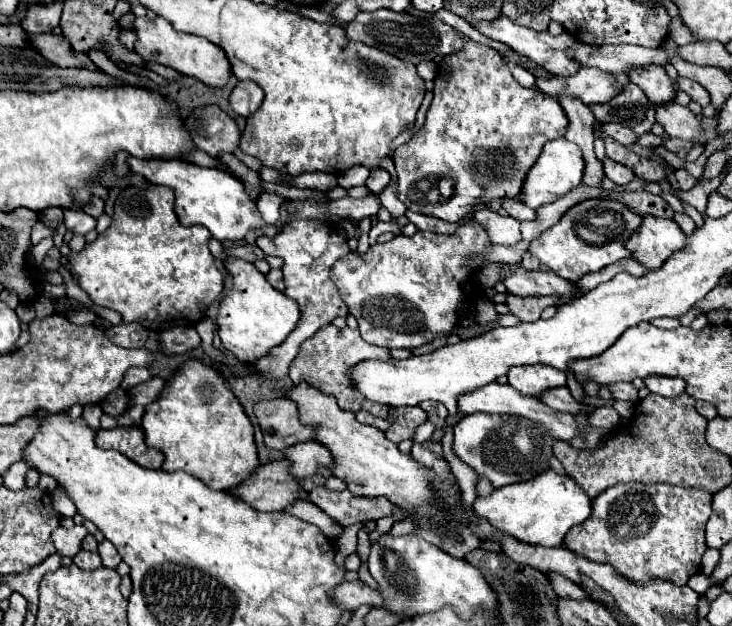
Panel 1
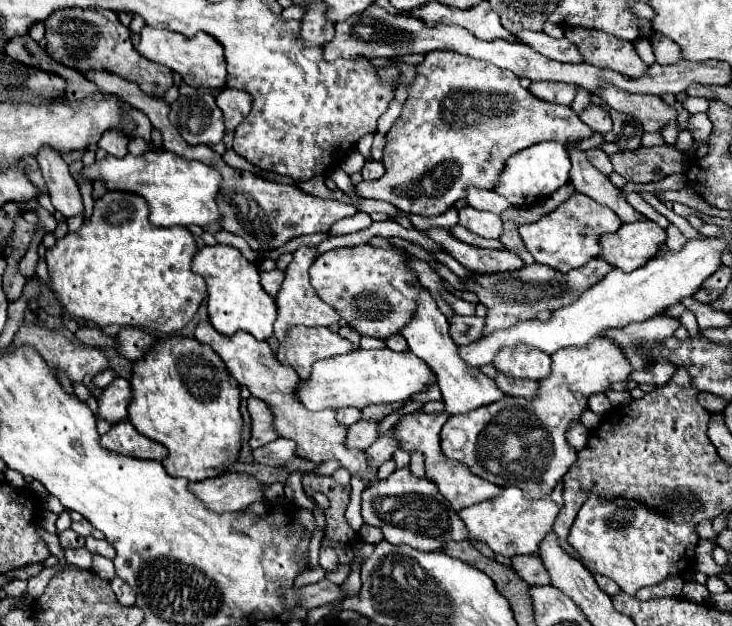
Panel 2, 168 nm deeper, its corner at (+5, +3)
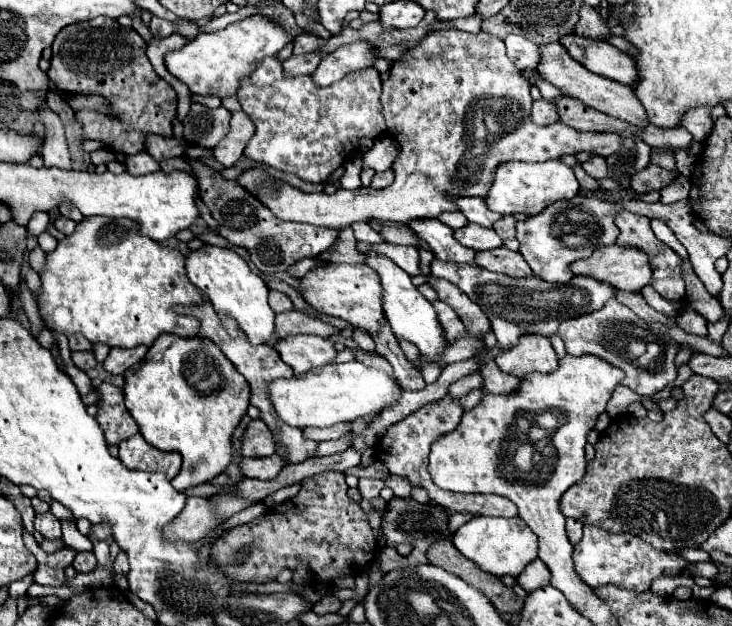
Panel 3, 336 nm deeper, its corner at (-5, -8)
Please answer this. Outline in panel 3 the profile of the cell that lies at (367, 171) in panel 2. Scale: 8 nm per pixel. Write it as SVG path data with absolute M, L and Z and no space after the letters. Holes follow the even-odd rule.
M388 169L388 171L384 171L384 173L376 173L370 187L372 187L372 189L384 189L384 187L388 187L392 181L394 181L394 173L392 173L392 169Z

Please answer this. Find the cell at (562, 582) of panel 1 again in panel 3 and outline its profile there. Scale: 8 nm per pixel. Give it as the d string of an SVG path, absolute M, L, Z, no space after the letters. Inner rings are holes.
M536 559L536 561L532 561L532 563L520 573L520 577L518 577L516 581L518 581L518 585L520 585L526 593L532 593L532 591L542 589L542 587L546 587L546 585L550 583L550 571L548 571L548 567L546 567L540 559Z

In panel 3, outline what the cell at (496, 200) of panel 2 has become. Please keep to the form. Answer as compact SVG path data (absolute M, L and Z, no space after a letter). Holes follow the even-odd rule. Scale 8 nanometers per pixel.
M466 197L466 199L458 199L458 207L460 211L468 217L468 221L474 221L482 227L492 227L494 221L502 219L500 213L494 213L486 207L484 199L478 199L478 197Z

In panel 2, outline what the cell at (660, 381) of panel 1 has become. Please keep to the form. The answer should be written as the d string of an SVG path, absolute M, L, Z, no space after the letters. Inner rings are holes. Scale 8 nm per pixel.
M652 316L652 320L644 320L640 324L628 324L624 328L614 328L612 332L604 332L604 338L610 338L614 344L618 344L622 348L624 356L630 360L632 374L628 378L632 382L662 386L672 378L676 366L670 360L664 360L664 356L660 354L660 346L664 342L664 338L670 338L678 326L680 326L680 322L674 318Z

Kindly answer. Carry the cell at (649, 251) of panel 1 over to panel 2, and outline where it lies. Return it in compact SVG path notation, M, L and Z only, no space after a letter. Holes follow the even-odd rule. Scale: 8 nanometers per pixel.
M652 220L622 224L618 232L600 236L598 258L604 258L604 262L612 264L614 268L632 272L654 258L664 240L666 232Z

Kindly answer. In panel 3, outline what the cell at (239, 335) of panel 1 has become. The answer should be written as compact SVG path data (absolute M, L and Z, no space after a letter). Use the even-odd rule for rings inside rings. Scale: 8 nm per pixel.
M206 245L204 249L192 251L188 255L186 273L188 273L188 279L206 293L206 297L212 301L216 313L232 317L238 323L238 327L246 333L250 343L262 345L262 343L270 343L274 339L276 313L268 305L268 287L238 253L234 253L230 249Z

